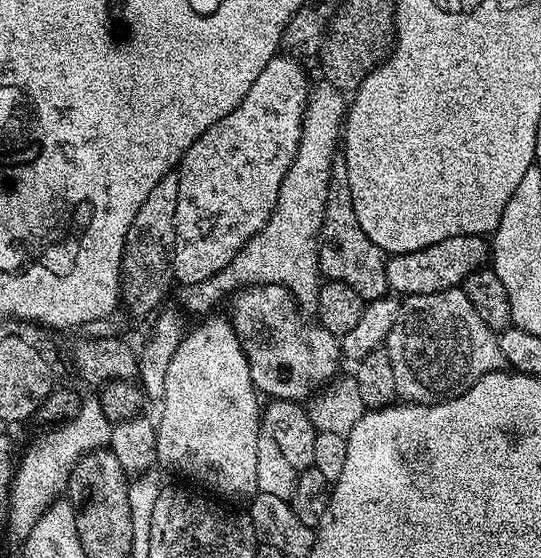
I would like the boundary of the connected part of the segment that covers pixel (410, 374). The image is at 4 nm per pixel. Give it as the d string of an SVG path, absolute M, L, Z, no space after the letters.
M463 288L404 297L386 342L390 367L394 371L397 398L413 405L436 405L439 401L448 401L451 397L462 395L475 381L482 379L482 375L505 368L506 362L497 338L494 330L482 323L478 311L474 311L474 303L470 303Z

